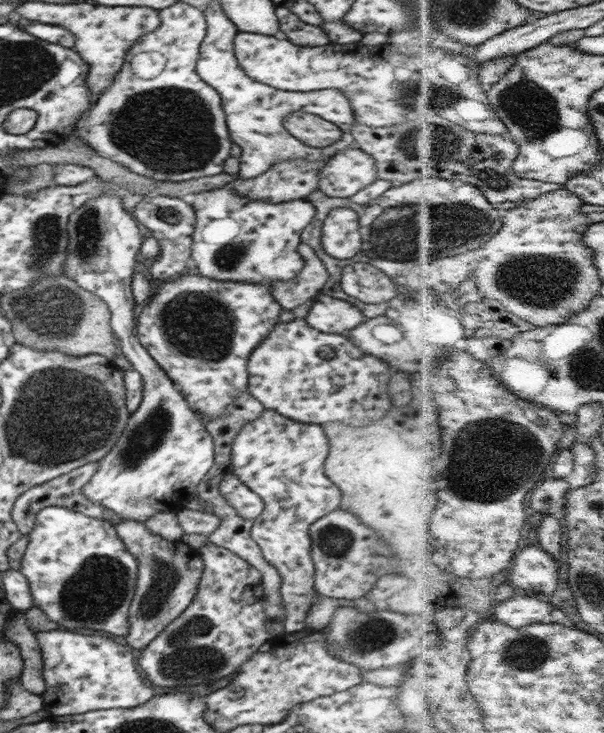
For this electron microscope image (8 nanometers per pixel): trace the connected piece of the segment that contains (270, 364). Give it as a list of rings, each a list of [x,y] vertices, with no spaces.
[[[294,319],[288,323],[275,324],[270,334],[250,354],[247,363],[248,389],[264,409],[278,412],[285,418],[306,424],[324,424],[324,422],[340,422],[348,426],[366,427],[374,424],[374,420],[382,418],[390,408],[388,382],[396,382],[392,378],[394,370],[386,362],[377,357],[362,354],[354,347],[353,342],[345,334],[323,333],[312,328],[305,319]]]

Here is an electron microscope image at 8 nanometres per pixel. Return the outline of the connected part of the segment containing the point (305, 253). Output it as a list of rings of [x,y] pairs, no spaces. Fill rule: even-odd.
[[[301,242],[298,252],[305,260],[302,270],[293,279],[278,281],[271,287],[273,297],[287,310],[316,297],[326,281],[330,280],[325,264],[309,244]]]

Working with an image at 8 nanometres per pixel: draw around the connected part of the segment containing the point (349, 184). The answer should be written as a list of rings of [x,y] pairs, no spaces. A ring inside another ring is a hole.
[[[351,146],[332,155],[319,174],[319,190],[326,196],[350,198],[377,179],[375,160]]]

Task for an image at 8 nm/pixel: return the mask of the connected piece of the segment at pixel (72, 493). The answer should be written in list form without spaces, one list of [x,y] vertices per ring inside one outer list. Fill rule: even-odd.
[[[90,462],[84,464],[84,466],[79,466],[73,471],[62,474],[53,480],[47,481],[45,484],[40,484],[28,489],[28,491],[23,492],[14,503],[13,509],[11,510],[11,517],[18,527],[18,530],[22,535],[29,534],[33,531],[33,526],[35,525],[35,518],[38,512],[43,508],[48,508],[50,506],[60,506],[62,508],[70,508],[76,512],[81,512],[86,516],[92,518],[104,519],[106,508],[101,504],[96,504],[92,502],[84,493],[84,486],[92,480],[98,470],[97,462]]]

